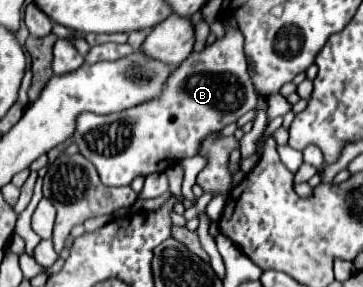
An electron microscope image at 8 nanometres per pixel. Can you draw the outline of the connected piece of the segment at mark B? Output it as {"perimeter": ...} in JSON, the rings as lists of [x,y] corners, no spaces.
{"perimeter":[[[222,21],[222,25],[226,35],[198,53],[190,53],[190,57],[170,73],[164,93],[154,101],[110,115],[82,113],[78,117],[74,143],[80,147],[80,153],[94,163],[104,185],[124,187],[136,177],[162,173],[180,159],[198,155],[208,135],[222,131],[256,107],[256,93],[242,49],[244,37],[230,23]]]}

